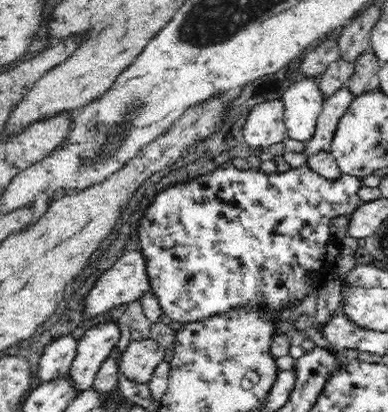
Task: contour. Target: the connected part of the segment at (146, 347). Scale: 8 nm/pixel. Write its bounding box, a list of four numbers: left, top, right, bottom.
[119,339,165,383]

